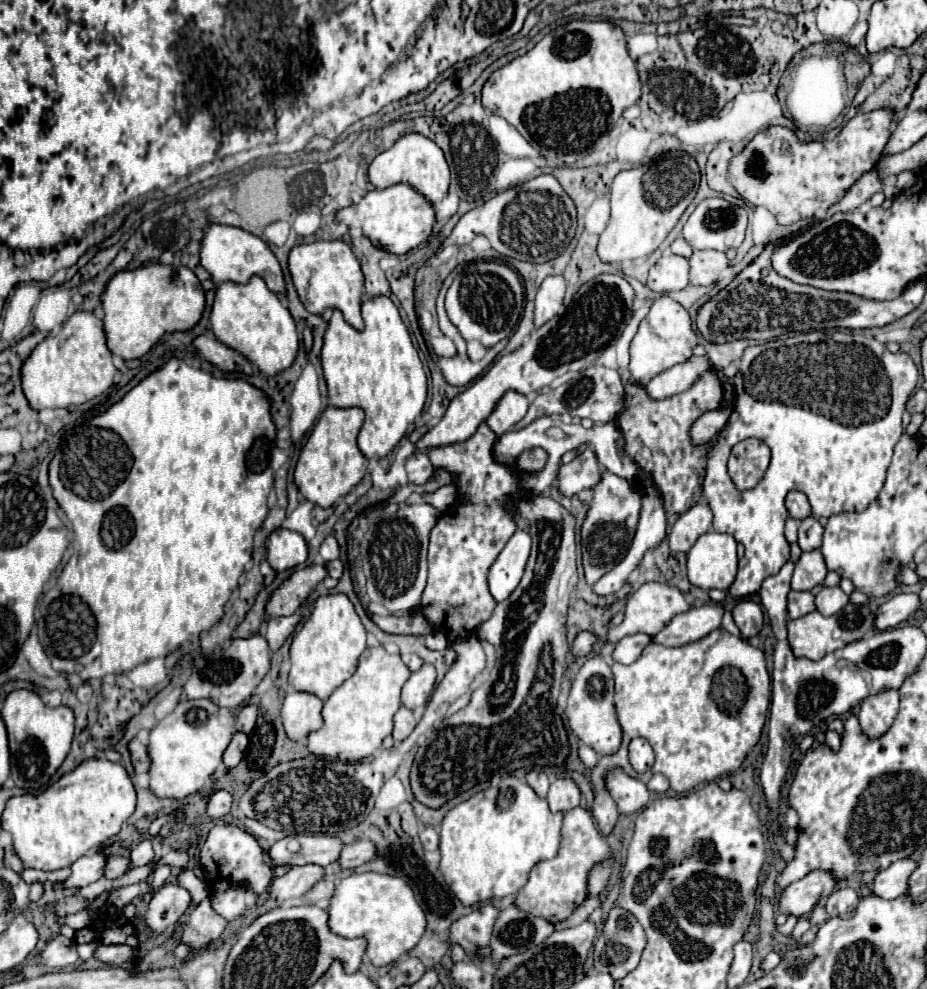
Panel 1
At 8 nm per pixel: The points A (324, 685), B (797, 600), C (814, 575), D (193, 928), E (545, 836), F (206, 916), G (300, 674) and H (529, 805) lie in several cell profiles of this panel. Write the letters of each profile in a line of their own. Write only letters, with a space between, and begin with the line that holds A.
A G
B
C
D F
E H

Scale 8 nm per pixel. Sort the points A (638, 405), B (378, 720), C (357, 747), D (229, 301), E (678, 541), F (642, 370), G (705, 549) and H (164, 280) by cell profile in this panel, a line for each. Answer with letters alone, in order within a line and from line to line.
A
B C
D
E
F
G
H

